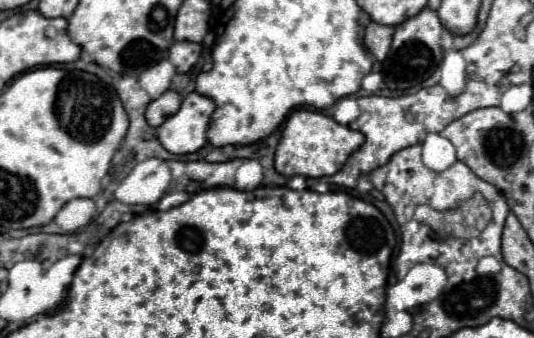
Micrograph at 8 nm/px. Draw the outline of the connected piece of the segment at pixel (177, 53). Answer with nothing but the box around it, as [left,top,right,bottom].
[169,41,203,73]

